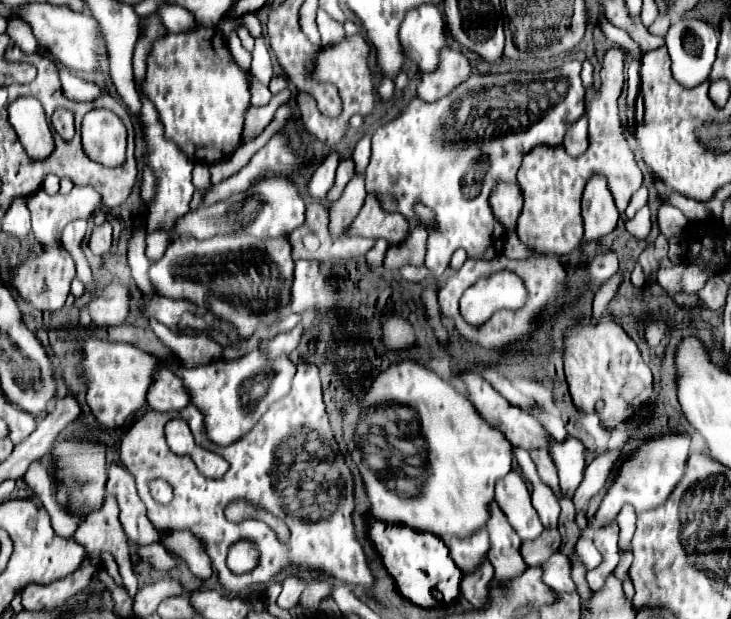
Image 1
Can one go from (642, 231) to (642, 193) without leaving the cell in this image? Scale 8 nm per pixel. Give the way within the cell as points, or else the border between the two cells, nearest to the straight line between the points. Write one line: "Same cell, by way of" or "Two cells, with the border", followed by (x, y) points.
Two cells, with the border (625, 219), (633, 219), (636, 216), (636, 213), (642, 207), (644, 207), (644, 205), (648, 204)

